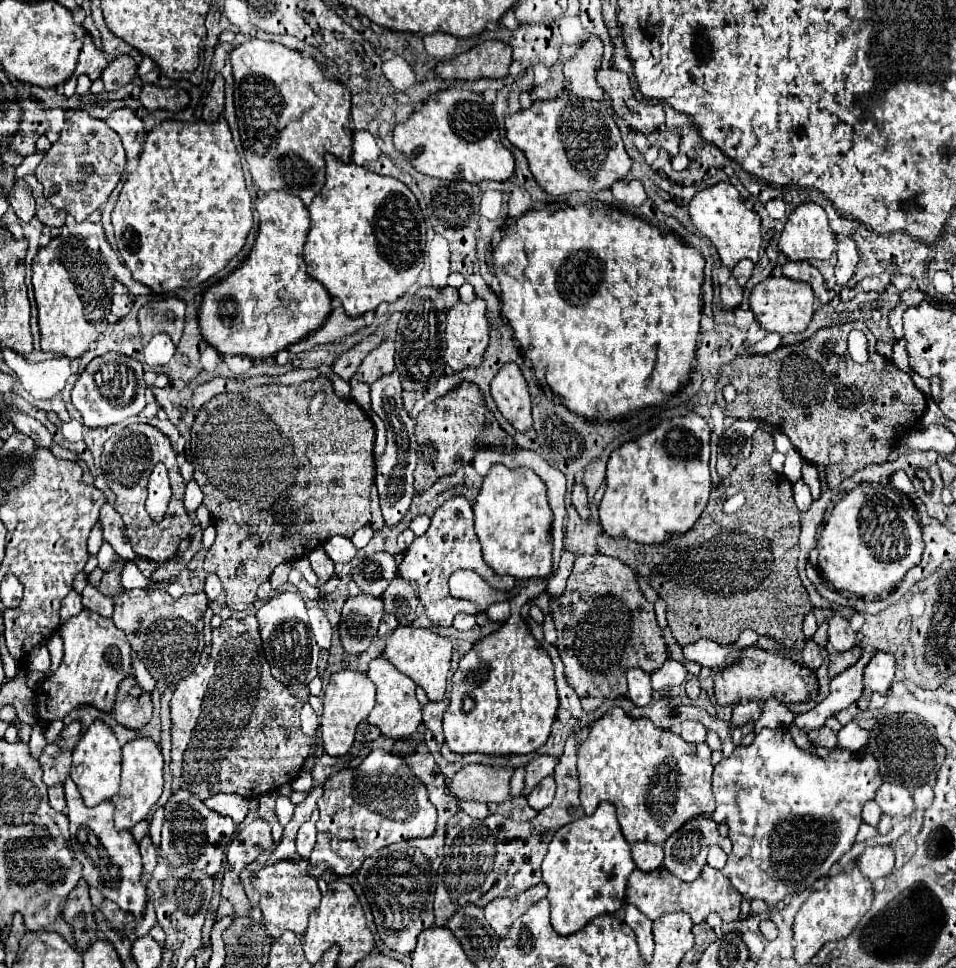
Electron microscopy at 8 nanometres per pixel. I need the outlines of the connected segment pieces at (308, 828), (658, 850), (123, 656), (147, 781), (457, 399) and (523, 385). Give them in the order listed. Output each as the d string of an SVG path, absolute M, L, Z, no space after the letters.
M305 822L297 832L297 852L307 858L315 846L315 824Z
M637 842L637 844L631 844L631 854L633 854L633 862L643 872L651 872L663 864L663 846L661 844Z
M83 608L77 616L71 616L59 628L59 636L63 640L63 660L57 672L43 680L37 688L45 698L37 698L37 716L43 722L63 720L73 708L81 704L91 704L99 710L109 712L115 702L117 686L131 672L131 646L111 618L103 618L101 614Z
M135 738L123 746L123 772L121 788L113 798L115 804L115 826L119 830L133 828L139 820L147 818L153 804L163 792L163 754L151 738Z
M459 384L449 390L445 396L429 404L415 420L415 434L419 444L419 460L415 468L415 490L427 490L439 476L455 472L461 466L463 456L475 452L475 420L495 420L487 406L477 384Z
M505 364L501 372L493 378L491 396L499 408L499 412L517 428L531 428L531 400L527 392L527 382L517 364Z

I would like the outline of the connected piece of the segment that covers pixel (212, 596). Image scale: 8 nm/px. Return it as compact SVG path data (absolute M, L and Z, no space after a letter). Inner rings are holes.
M211 572L205 576L205 594L209 600L217 600L221 596L223 588L221 588L221 580L217 576L213 576Z

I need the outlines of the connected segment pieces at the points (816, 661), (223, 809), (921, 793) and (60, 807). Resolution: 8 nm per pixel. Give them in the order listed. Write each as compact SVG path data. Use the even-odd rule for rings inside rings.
M807 640L807 644L805 644L801 654L803 654L803 666L807 666L811 670L817 670L821 666L821 662L823 662L819 646L813 640Z
M235 794L211 796L205 800L205 804L207 804L207 808L211 808L223 816L229 816L235 824L241 824L243 818L247 816L247 798L241 798Z
M921 786L913 790L913 800L917 810L925 810L933 802L933 788L931 786Z
M51 786L49 788L49 804L57 812L63 812L65 810L65 792L63 792L63 786Z

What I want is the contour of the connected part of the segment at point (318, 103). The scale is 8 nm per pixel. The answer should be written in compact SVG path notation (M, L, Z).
M249 40L229 54L233 64L235 78L235 112L241 132L241 144L249 164L249 172L259 190L285 190L287 194L299 196L307 206L313 196L321 190L325 182L325 162L323 156L335 154L343 162L351 162L351 126L349 126L349 108L351 94L349 90L335 80L325 78L321 66L303 56L297 50L291 50L277 42L267 40Z

